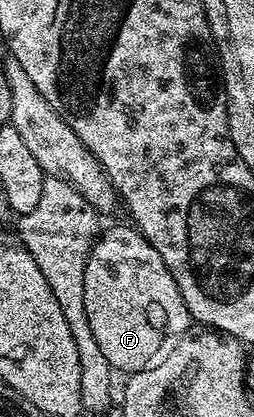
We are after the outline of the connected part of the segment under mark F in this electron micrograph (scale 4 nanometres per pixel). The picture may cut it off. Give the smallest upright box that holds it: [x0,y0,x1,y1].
[83,224,190,376]

